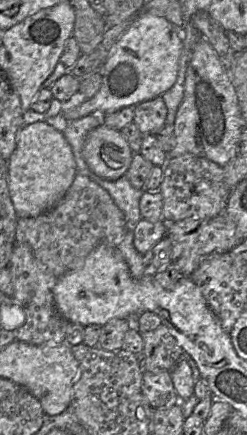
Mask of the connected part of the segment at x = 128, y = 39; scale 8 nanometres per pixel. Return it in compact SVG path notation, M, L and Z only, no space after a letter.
M137 16L99 69L102 75L99 91L79 106L65 111L63 117L66 120L76 120L90 114L114 112L162 96L177 80L182 50L182 29L162 16Z

